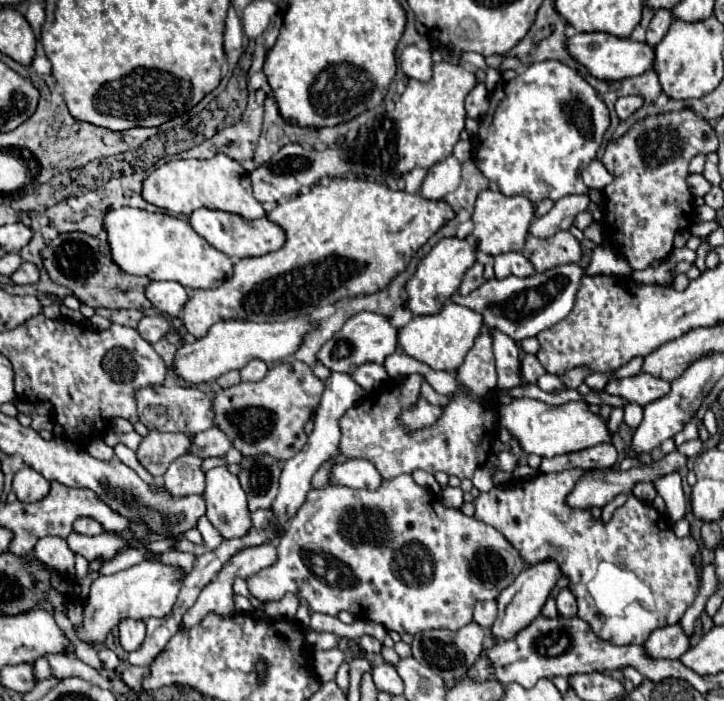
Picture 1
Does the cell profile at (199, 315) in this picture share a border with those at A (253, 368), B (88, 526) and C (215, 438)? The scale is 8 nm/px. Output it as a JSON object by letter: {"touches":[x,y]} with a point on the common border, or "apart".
{"A":"apart","B":"apart","C":"apart"}

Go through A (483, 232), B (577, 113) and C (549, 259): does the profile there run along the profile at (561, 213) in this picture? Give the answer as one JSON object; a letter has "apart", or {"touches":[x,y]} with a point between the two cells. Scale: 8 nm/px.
{"A":{"touches":[530,224]},"B":{"touches":[570,194]},"C":{"touches":[547,237]}}

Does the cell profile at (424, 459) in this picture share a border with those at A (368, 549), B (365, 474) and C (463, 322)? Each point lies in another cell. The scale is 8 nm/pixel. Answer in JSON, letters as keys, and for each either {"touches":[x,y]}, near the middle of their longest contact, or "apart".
{"A":{"touches":[398,475]},"B":{"touches":[357,458]},"C":{"touches":[469,349]}}

